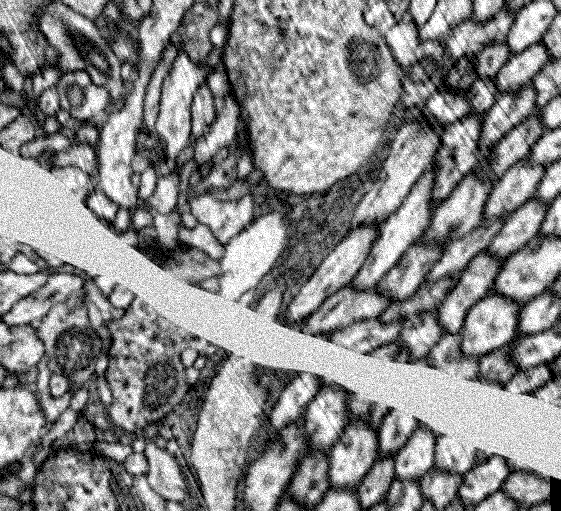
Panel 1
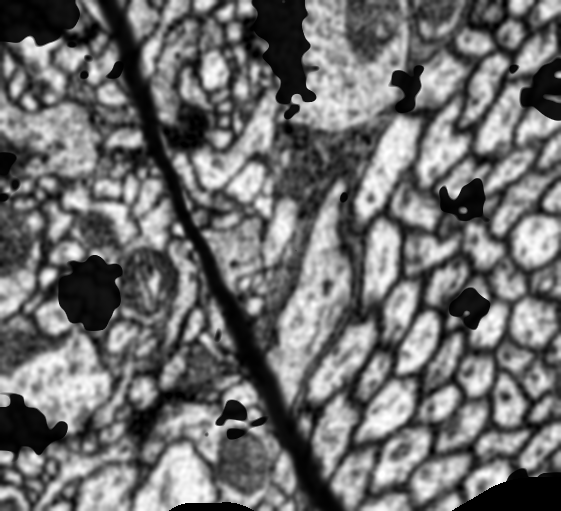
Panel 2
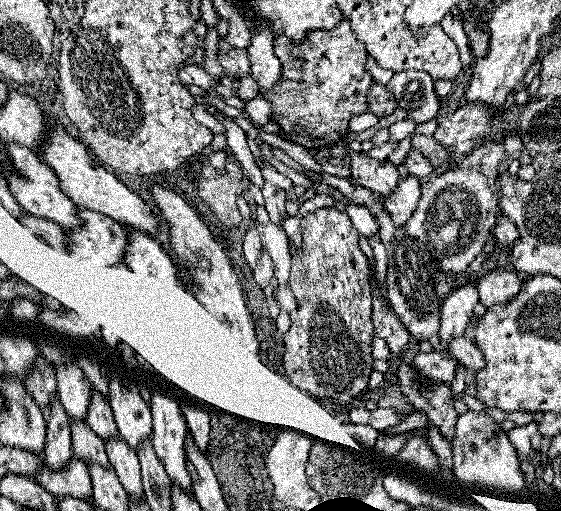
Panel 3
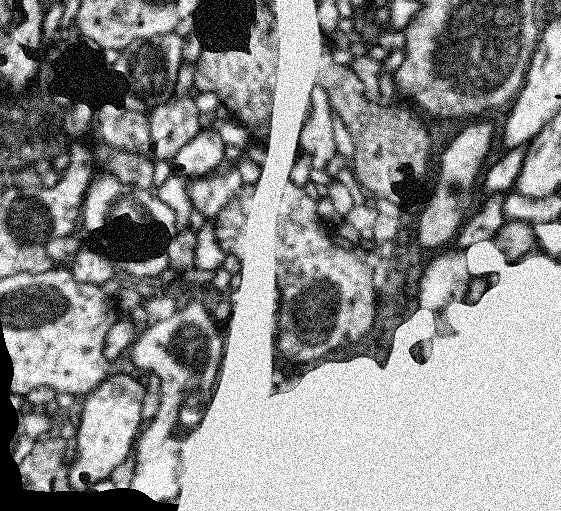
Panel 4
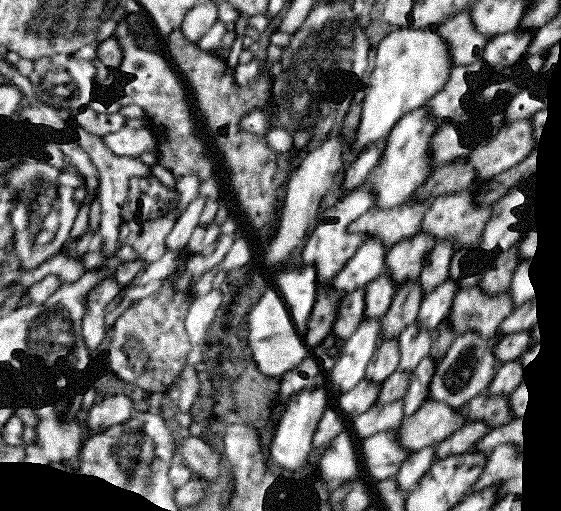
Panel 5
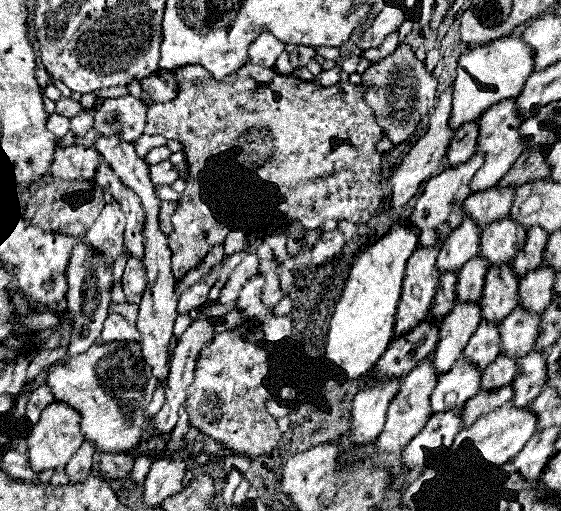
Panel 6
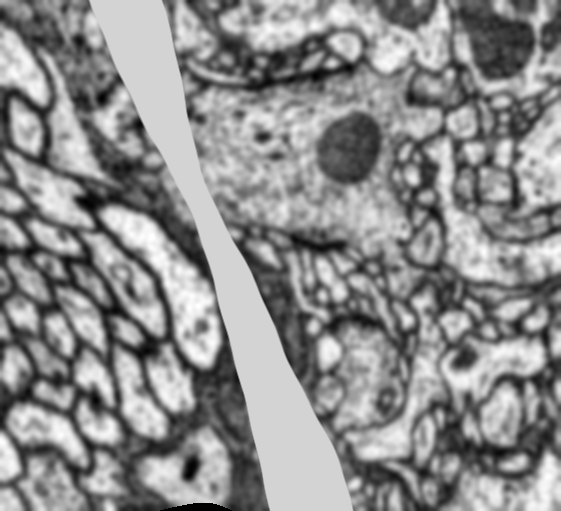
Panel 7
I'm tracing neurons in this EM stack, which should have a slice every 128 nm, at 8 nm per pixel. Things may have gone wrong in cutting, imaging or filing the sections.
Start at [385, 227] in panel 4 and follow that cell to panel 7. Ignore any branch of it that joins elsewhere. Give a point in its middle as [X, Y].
[261, 250]

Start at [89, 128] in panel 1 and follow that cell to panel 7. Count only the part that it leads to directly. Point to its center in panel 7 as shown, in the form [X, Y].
[444, 88]

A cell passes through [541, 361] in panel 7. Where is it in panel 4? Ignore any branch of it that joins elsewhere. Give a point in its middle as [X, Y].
[181, 347]

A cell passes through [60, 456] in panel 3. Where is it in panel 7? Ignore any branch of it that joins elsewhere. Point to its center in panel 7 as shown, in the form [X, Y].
[14, 369]

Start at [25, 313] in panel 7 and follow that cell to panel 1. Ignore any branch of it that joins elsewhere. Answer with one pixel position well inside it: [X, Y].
[404, 498]

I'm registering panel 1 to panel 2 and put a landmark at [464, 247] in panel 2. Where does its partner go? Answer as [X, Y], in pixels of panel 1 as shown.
[426, 314]

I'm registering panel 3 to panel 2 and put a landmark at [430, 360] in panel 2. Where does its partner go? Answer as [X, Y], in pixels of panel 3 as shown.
[116, 388]

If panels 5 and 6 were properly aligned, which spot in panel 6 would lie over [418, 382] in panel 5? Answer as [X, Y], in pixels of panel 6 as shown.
[514, 384]

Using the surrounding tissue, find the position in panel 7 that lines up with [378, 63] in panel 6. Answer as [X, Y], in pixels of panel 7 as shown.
[214, 67]

